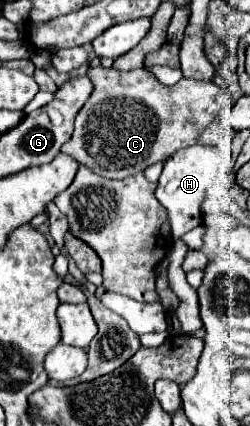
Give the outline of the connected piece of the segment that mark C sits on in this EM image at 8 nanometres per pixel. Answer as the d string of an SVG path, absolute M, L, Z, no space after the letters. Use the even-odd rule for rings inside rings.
M94 67L88 69L88 75L94 83L94 91L76 115L74 135L68 143L64 143L62 151L72 155L78 163L88 165L98 175L108 179L124 179L134 173L142 173L146 167L168 159L182 147L190 147L194 143L210 143L212 133L216 131L216 121L220 113L220 89L210 81L196 79L180 79L176 85L162 85L150 71L134 69L128 73Z

